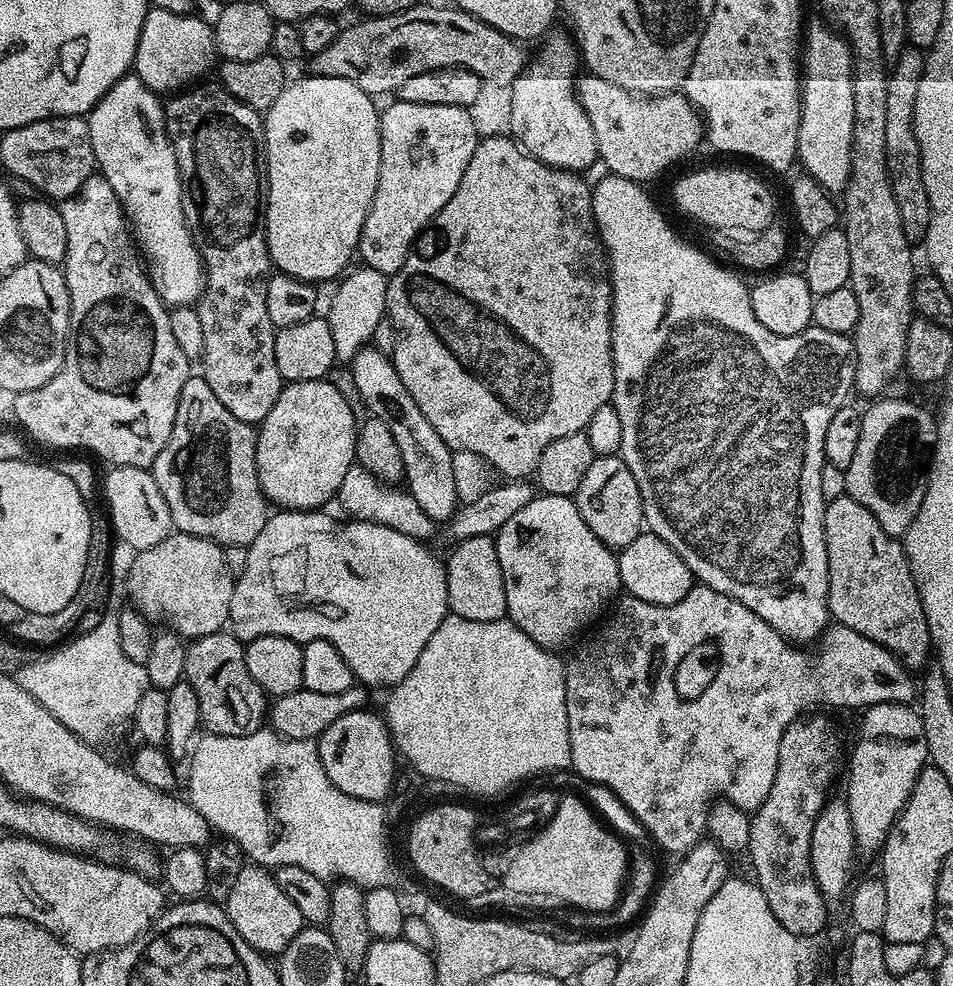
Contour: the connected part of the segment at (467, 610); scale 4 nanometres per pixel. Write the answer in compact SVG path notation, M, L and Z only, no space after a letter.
M492 536L466 538L455 545L456 548L446 556L446 590L448 591L448 607L451 615L461 616L470 622L494 622L505 619L508 607L506 606L506 586L502 578L502 566L498 562L496 541Z

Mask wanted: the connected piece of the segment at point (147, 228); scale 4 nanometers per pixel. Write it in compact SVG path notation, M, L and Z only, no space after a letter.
M129 74L110 86L106 95L87 113L86 119L96 168L99 175L104 176L110 186L114 186L114 194L118 194L118 202L124 208L131 235L139 251L143 253L142 260L154 290L165 305L172 308L195 305L204 293L204 260L196 249L192 231L188 229L188 219L184 213L184 184L180 181L174 146L164 125L164 104L161 97L151 92L146 82L142 82L135 74Z

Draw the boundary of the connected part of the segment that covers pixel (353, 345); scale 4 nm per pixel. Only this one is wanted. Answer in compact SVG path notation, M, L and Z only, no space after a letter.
M357 267L352 274L347 273L340 281L334 296L330 300L325 320L333 335L335 354L342 362L350 362L360 348L370 341L374 327L387 313L388 281L380 271L373 268Z

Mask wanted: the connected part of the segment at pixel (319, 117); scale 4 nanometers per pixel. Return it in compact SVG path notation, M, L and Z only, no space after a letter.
M304 74L293 84L292 81L285 83L274 106L263 113L266 157L264 217L268 253L276 272L319 285L320 280L335 281L348 268L352 256L354 260L366 214L374 202L374 190L378 190L380 112L376 104L373 97L358 90L358 86L346 78Z

